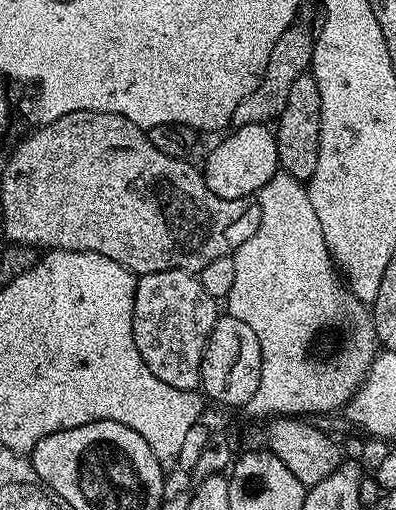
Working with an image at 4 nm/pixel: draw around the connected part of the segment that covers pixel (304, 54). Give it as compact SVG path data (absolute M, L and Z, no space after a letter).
M302 23L287 28L282 35L270 42L267 50L267 66L263 68L262 77L254 82L250 93L243 94L241 103L237 103L237 111L233 111L231 125L267 125L274 122L285 111L285 99L289 99L289 87L302 73L311 67L311 56L315 50L315 37Z

